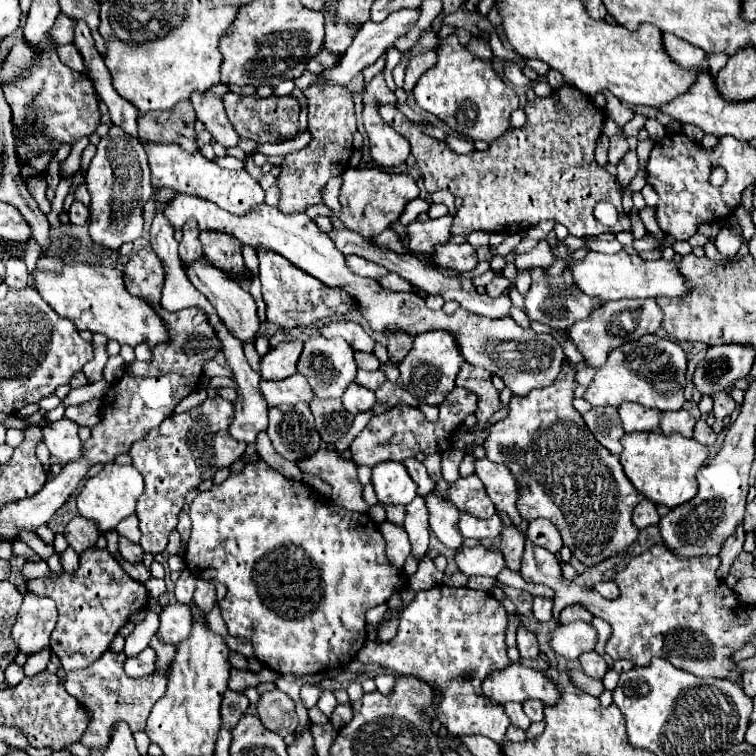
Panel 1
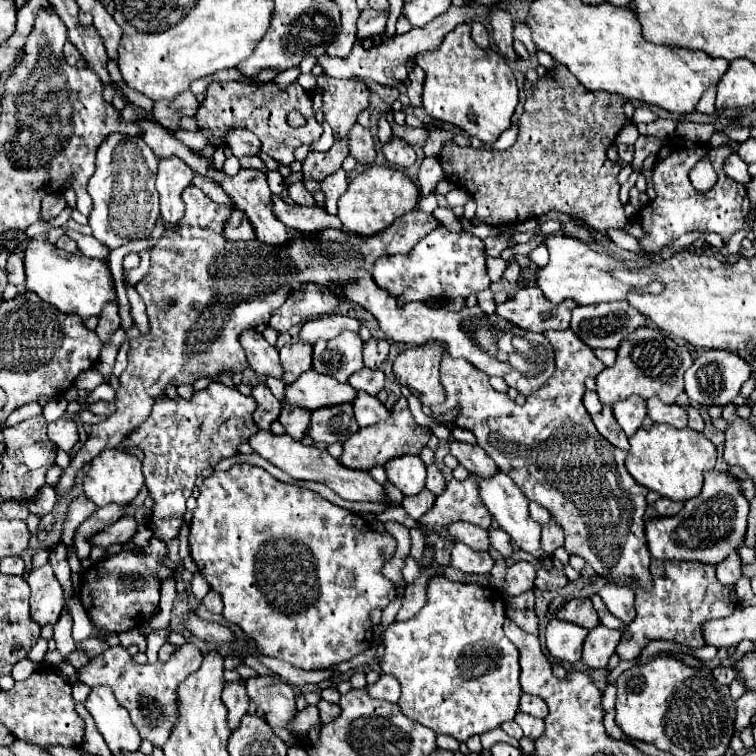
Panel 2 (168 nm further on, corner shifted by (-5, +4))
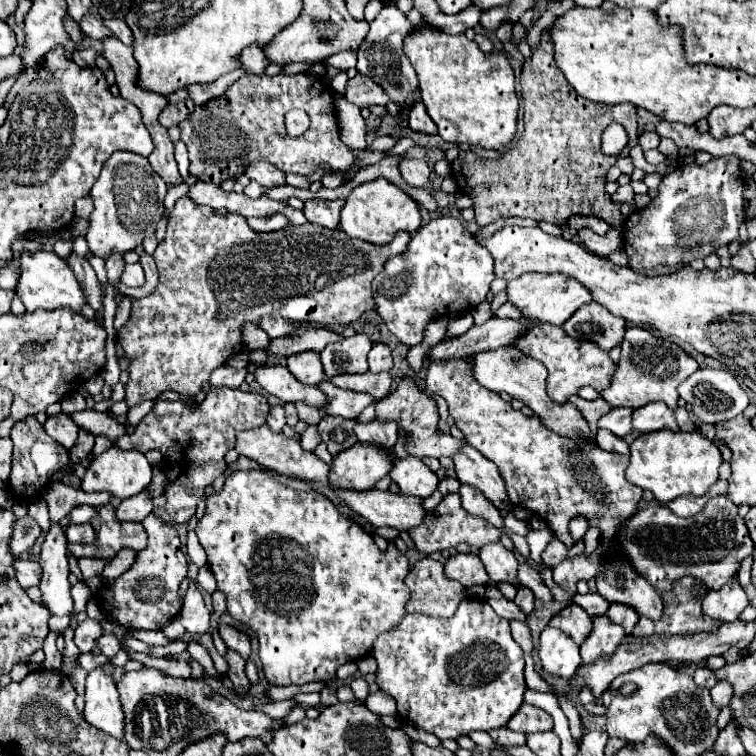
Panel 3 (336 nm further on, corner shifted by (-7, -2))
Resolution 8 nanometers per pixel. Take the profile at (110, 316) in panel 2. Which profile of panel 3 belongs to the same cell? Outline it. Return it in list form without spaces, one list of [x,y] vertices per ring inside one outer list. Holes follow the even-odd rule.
[[[113,254],[105,260],[105,268],[107,268],[107,274],[109,274],[109,282],[111,286],[121,278],[121,272],[125,268],[125,260],[123,260],[123,254]]]

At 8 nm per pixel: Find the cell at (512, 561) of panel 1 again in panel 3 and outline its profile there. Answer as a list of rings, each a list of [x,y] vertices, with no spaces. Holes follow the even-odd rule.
[[[521,586],[521,590],[517,590],[517,596],[515,596],[515,604],[519,606],[519,610],[523,614],[531,614],[535,610],[535,596],[531,594],[531,590],[527,590],[525,586]]]

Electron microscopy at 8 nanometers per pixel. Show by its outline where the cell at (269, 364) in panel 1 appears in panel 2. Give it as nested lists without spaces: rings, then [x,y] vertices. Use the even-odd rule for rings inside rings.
[[[303,340],[285,344],[279,354],[281,354],[281,366],[283,366],[283,384],[289,384],[297,380],[303,372],[311,370],[311,352],[313,346],[305,344]]]

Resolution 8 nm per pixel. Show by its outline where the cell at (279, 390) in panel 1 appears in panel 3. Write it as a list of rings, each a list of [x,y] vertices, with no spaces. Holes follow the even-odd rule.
[[[323,380],[319,388],[329,396],[329,404],[323,410],[323,414],[335,414],[341,418],[355,420],[369,404],[375,402],[375,398],[367,392],[351,392],[351,390],[341,390],[333,386],[331,382]]]

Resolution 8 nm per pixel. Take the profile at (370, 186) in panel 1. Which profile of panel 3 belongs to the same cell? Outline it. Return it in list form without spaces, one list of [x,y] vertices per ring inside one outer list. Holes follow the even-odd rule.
[[[385,178],[363,182],[357,188],[353,188],[341,210],[343,232],[351,238],[359,238],[377,246],[391,242],[391,238],[401,230],[413,234],[419,226],[421,226],[421,214],[417,202]]]

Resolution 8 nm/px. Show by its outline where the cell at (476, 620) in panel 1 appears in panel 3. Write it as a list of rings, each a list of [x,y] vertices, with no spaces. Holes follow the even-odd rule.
[[[465,598],[461,604],[459,604],[459,610],[453,618],[431,618],[431,616],[423,616],[423,614],[407,614],[407,618],[403,618],[403,622],[387,632],[387,634],[381,634],[375,644],[373,644],[373,650],[371,650],[371,656],[377,660],[377,686],[379,690],[387,692],[389,696],[395,698],[397,702],[397,712],[403,720],[407,722],[413,722],[417,724],[419,728],[423,728],[425,732],[431,732],[435,734],[439,740],[445,740],[445,738],[453,738],[457,740],[459,736],[467,736],[469,732],[473,730],[483,730],[483,732],[489,732],[493,728],[501,728],[507,724],[507,720],[519,710],[519,706],[523,704],[523,694],[525,694],[525,678],[523,678],[523,666],[525,666],[525,660],[523,660],[523,650],[521,646],[513,640],[511,636],[511,630],[509,630],[509,622],[499,618],[495,614],[495,610],[491,610],[489,602],[483,600],[483,598]]]

